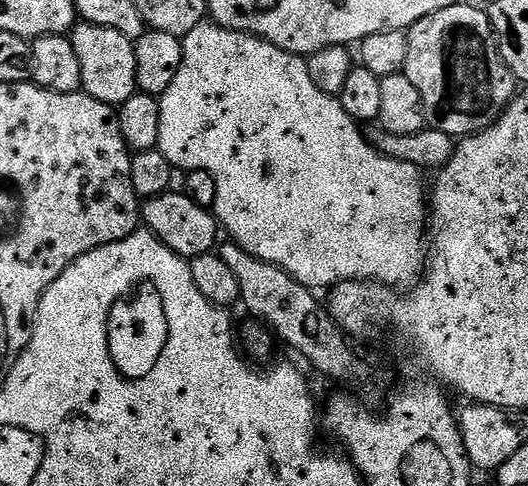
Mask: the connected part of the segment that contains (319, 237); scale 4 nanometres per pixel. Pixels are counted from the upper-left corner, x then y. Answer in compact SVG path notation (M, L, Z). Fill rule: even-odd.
M203 22L195 26L195 30L188 32L183 37L183 62L179 66L179 74L175 74L175 82L171 82L171 86L167 86L167 90L159 97L161 109L157 148L167 158L167 162L173 164L174 169L185 172L207 170L211 178L215 178L212 211L220 227L229 231L228 239L247 250L247 254L257 260L279 266L284 272L294 276L304 288L329 290L344 280L368 280L392 288L400 287L399 284L416 285L427 268L428 203L427 184L423 182L424 173L413 164L384 156L372 143L368 144L361 133L362 125L352 120L347 110L343 110L340 99L315 86L308 73L306 57L280 50L257 52L257 47L262 47L262 44L261 37L252 36L250 32L236 32L212 22Z

